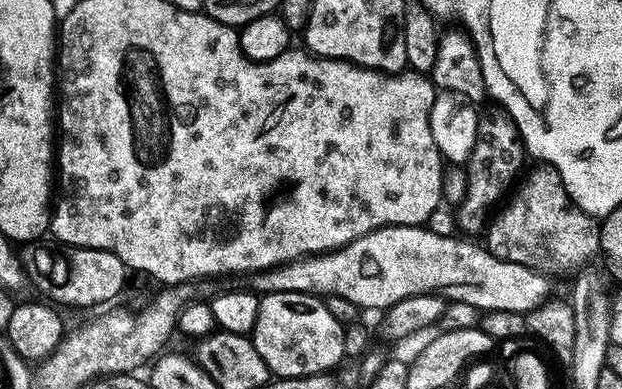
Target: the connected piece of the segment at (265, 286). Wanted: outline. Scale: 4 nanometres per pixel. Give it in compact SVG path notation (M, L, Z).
M399 225L398 227L380 227L371 233L367 233L363 237L359 237L355 241L351 241L347 245L337 247L334 251L322 251L318 255L306 255L301 259L292 259L289 263L280 263L277 267L268 267L265 271L258 271L252 276L252 290L257 293L307 293L308 295L334 295L335 297L347 297L347 301L351 301L358 309L365 307L381 307L380 309L388 309L391 305L395 305L399 301L403 301L407 297L415 297L416 295L432 295L434 293L446 293L449 291L448 298L450 300L458 299L459 301L467 301L467 305L475 305L478 312L486 311L520 311L522 313L532 313L537 310L540 303L546 302L547 296L550 294L550 280L542 275L539 271L532 271L523 265L515 265L515 261L503 261L499 257L495 257L489 251L488 246L482 245L480 242L468 243L465 239L452 239L449 235L440 235L437 231L428 231L428 226L408 227L407 225Z

